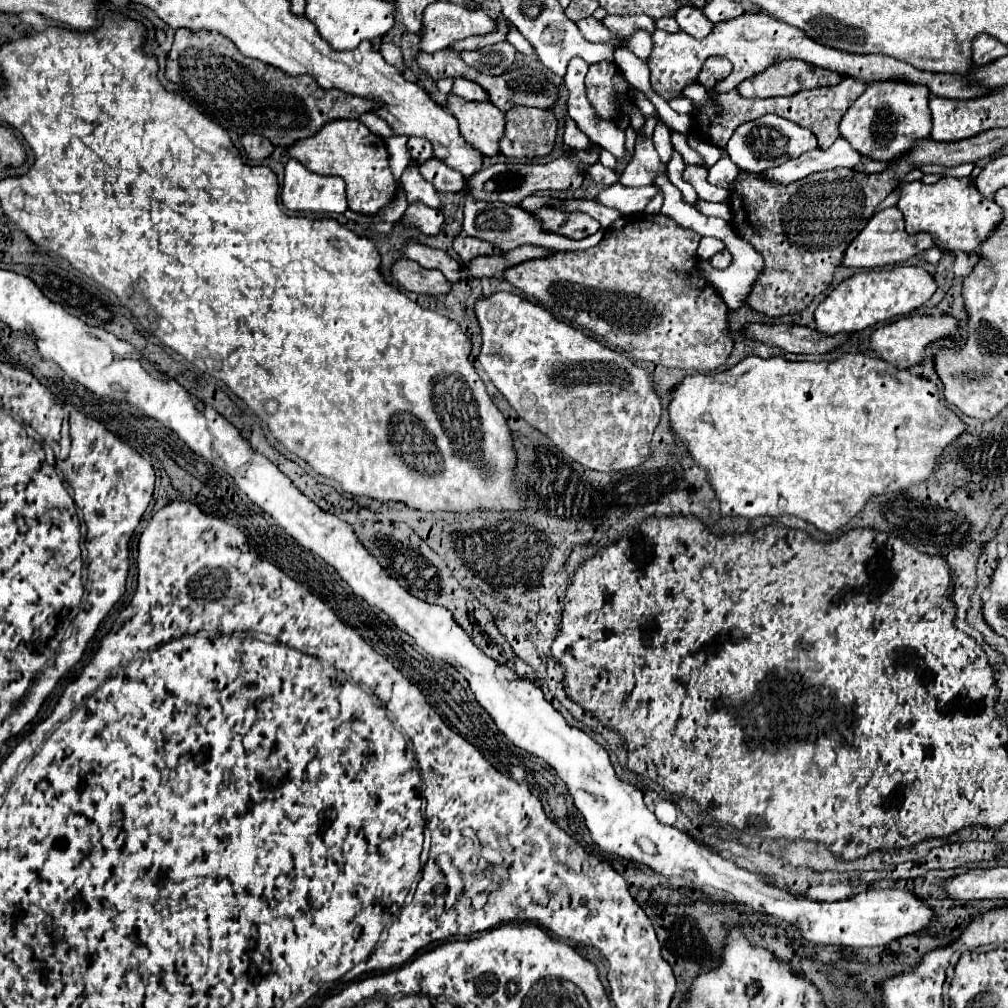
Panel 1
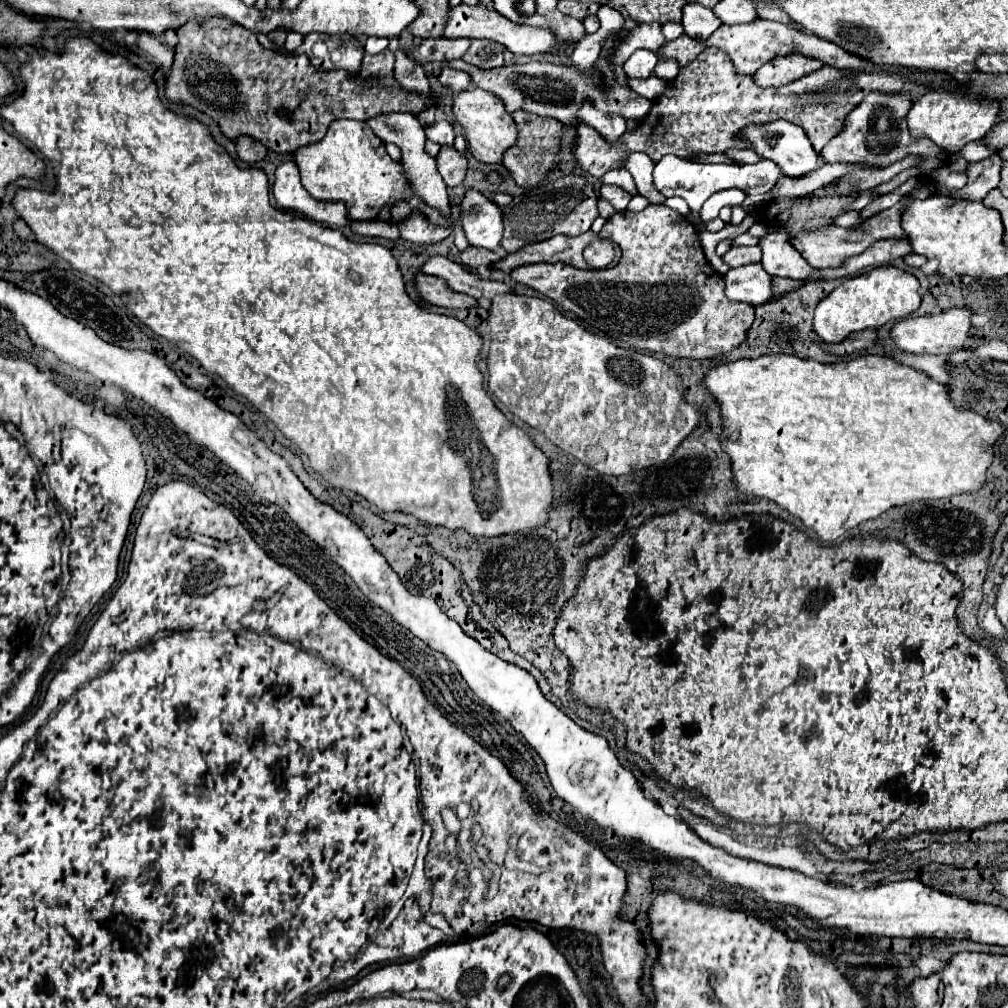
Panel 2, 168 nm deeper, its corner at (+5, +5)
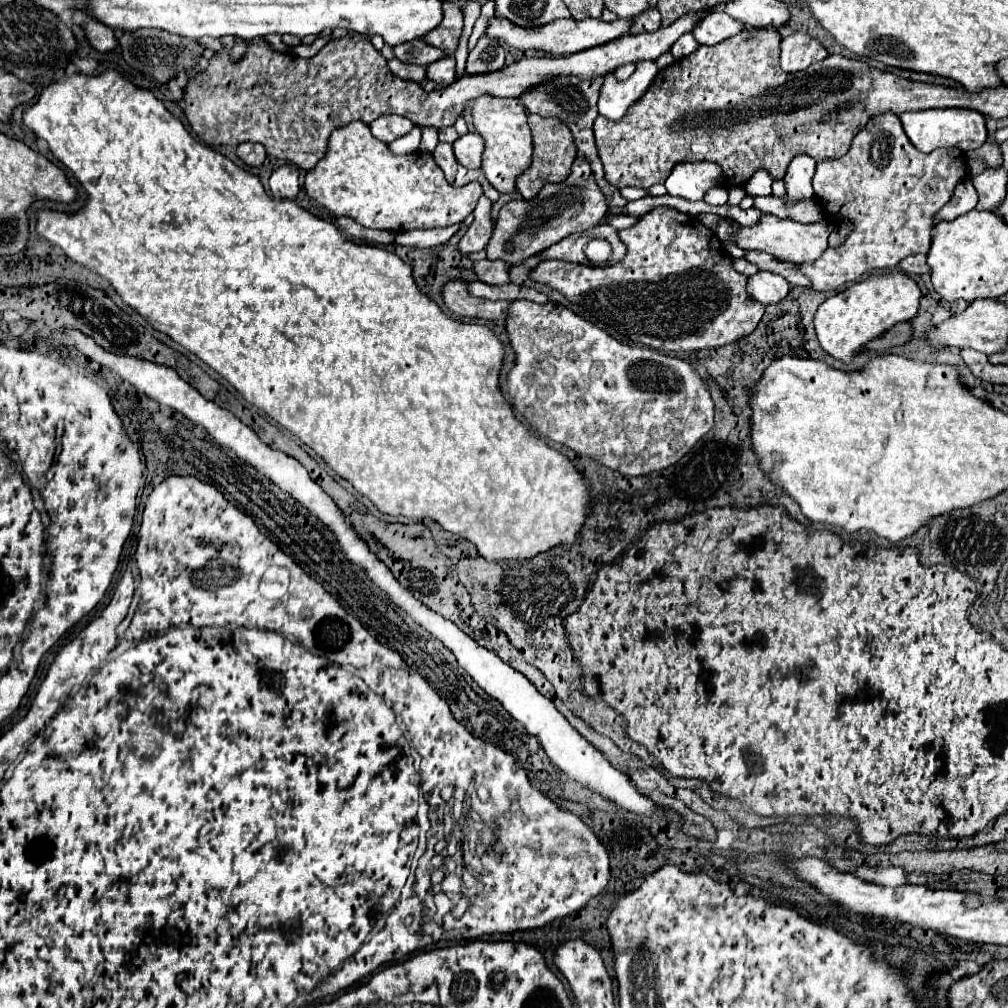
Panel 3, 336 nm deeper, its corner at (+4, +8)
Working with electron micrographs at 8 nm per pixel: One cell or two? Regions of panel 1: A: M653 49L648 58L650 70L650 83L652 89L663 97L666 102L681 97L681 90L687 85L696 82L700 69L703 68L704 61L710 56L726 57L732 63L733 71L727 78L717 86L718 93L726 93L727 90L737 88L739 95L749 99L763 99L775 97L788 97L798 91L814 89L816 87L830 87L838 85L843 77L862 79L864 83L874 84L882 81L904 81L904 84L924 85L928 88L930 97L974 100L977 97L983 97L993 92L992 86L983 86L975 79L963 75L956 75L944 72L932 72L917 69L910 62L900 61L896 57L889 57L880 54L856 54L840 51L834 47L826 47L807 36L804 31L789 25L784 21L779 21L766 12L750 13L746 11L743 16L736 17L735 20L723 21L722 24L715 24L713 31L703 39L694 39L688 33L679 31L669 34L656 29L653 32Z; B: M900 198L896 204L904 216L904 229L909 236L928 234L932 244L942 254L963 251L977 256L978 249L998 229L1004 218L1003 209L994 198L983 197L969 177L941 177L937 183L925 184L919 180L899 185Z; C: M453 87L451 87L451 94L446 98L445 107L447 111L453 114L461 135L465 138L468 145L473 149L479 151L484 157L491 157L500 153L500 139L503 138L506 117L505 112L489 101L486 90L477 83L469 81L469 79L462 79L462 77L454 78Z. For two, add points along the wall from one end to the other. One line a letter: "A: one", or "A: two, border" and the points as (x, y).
A: two, border (843, 76), (810, 62), (791, 58), (774, 62), (759, 74), (742, 80), (735, 87)
B: one
C: two, border (451, 94), (466, 100), (487, 100)

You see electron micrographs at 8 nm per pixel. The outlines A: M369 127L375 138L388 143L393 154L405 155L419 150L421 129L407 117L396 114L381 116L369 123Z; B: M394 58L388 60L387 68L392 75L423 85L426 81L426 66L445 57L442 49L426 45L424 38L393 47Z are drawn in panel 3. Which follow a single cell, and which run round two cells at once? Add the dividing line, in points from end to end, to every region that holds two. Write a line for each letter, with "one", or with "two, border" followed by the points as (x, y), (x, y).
A: two, border (415, 126), (401, 136), (388, 144)
B: two, border (394, 58), (398, 58), (406, 63), (416, 63), (425, 66)

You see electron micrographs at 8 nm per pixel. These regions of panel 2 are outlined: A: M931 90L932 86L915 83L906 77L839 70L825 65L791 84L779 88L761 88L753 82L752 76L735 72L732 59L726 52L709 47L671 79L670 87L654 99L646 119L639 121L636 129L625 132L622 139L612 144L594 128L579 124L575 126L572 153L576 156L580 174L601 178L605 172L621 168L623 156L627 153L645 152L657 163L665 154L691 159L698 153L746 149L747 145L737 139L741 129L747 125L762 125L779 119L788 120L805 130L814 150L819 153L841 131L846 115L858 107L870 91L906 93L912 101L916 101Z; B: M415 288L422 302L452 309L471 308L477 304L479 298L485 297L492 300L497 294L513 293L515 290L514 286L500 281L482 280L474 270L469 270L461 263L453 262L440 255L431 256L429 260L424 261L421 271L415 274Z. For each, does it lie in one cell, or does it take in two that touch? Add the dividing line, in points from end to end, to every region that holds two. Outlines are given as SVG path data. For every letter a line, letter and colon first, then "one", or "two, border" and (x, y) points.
A: one
B: two, border (421, 270), (423, 273), (438, 275), (451, 289), (476, 299)

